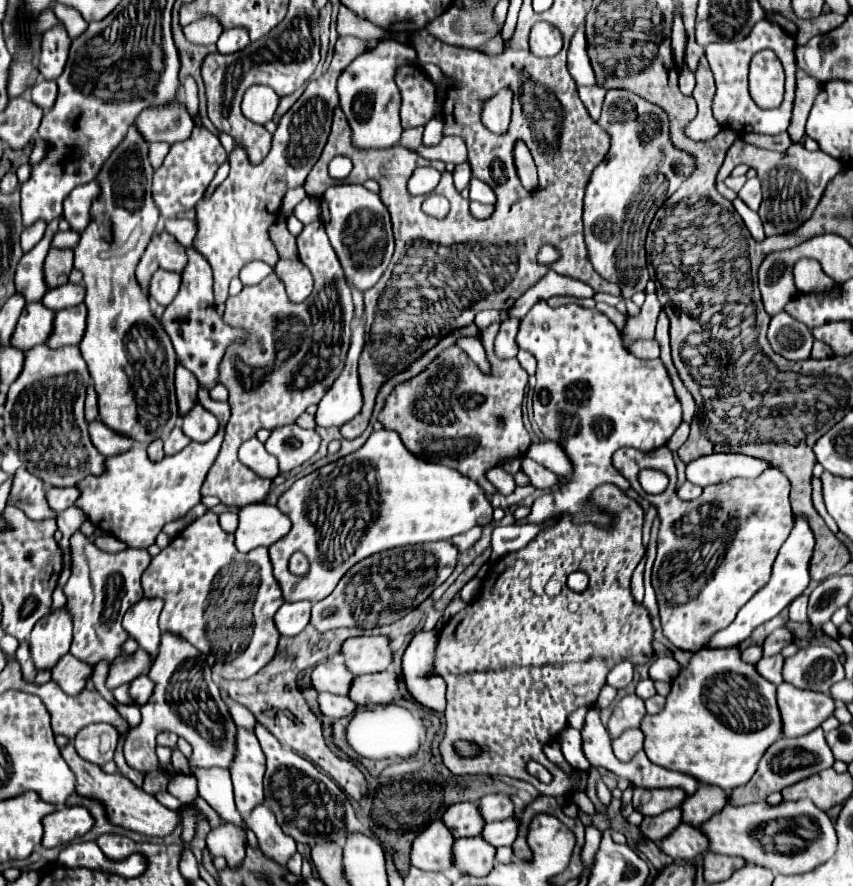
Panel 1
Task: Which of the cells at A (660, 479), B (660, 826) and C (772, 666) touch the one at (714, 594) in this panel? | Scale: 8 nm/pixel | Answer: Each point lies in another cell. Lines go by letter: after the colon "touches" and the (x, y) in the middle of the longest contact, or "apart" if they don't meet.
A: touches (668, 481)
B: apart
C: apart

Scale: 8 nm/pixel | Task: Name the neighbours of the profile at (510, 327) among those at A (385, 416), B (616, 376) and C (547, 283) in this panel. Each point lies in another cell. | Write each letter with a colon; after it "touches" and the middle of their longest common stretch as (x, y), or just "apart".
A: touches (493, 347)
B: touches (516, 335)
C: touches (514, 316)

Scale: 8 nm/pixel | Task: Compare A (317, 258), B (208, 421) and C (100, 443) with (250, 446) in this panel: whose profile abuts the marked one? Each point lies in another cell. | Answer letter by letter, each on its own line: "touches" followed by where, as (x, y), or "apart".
A: touches (249, 466)
B: apart
C: apart

